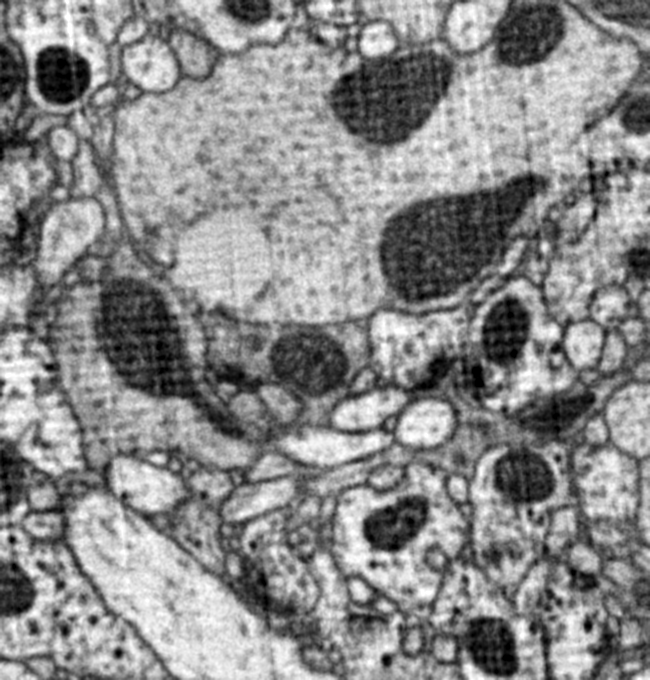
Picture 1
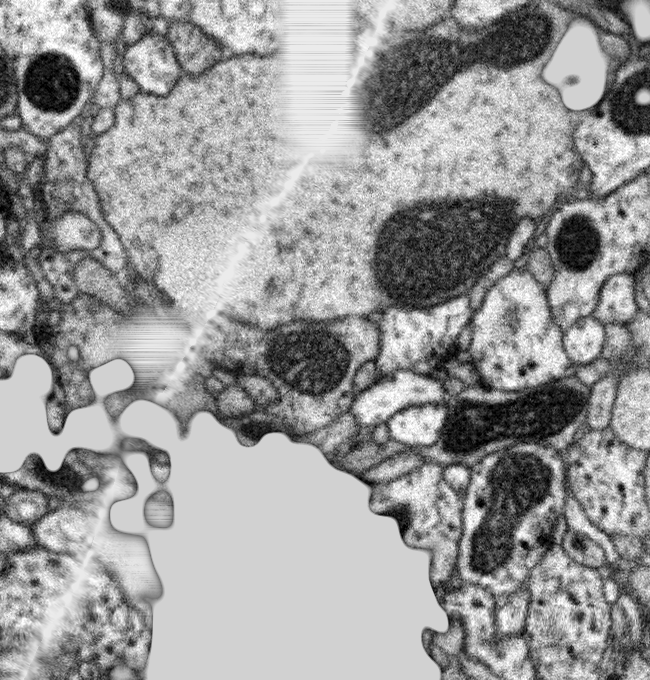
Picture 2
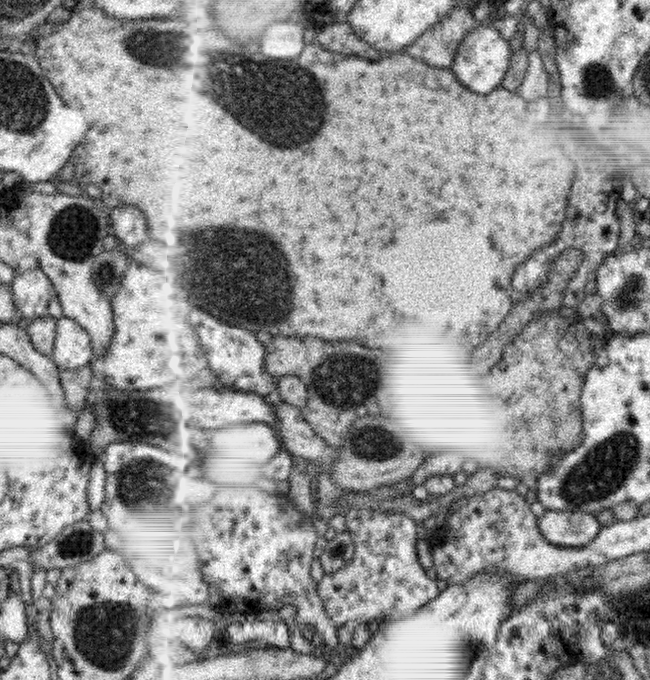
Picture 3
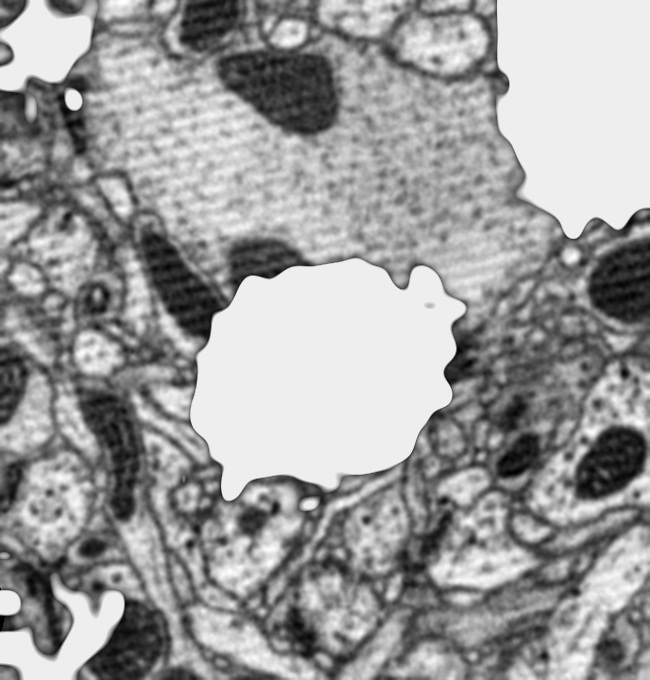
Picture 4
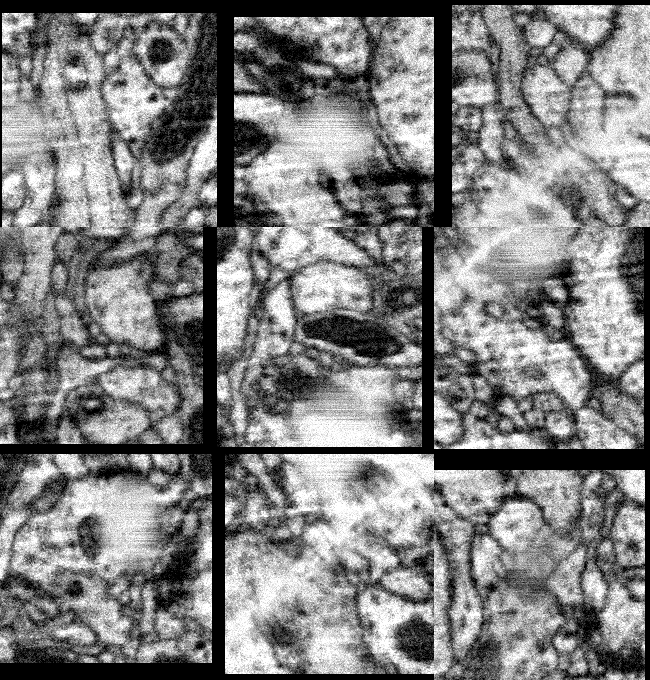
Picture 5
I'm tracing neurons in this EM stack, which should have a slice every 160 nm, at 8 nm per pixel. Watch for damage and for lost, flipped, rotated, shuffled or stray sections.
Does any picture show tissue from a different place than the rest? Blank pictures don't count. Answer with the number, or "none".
5

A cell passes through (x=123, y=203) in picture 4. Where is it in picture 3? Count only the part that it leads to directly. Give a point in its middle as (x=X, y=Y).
(x=128, y=225)

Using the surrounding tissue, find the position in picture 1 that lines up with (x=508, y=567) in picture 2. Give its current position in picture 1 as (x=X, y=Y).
(x=504, y=575)

